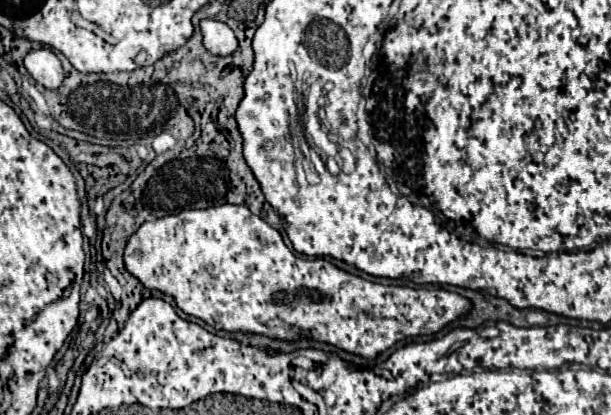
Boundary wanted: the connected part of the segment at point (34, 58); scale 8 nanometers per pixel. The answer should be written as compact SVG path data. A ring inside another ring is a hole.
M36 48L30 50L24 58L24 66L28 70L28 74L40 82L44 88L56 90L62 80L64 80L64 70L62 64L58 60L58 56L50 50L50 48Z

